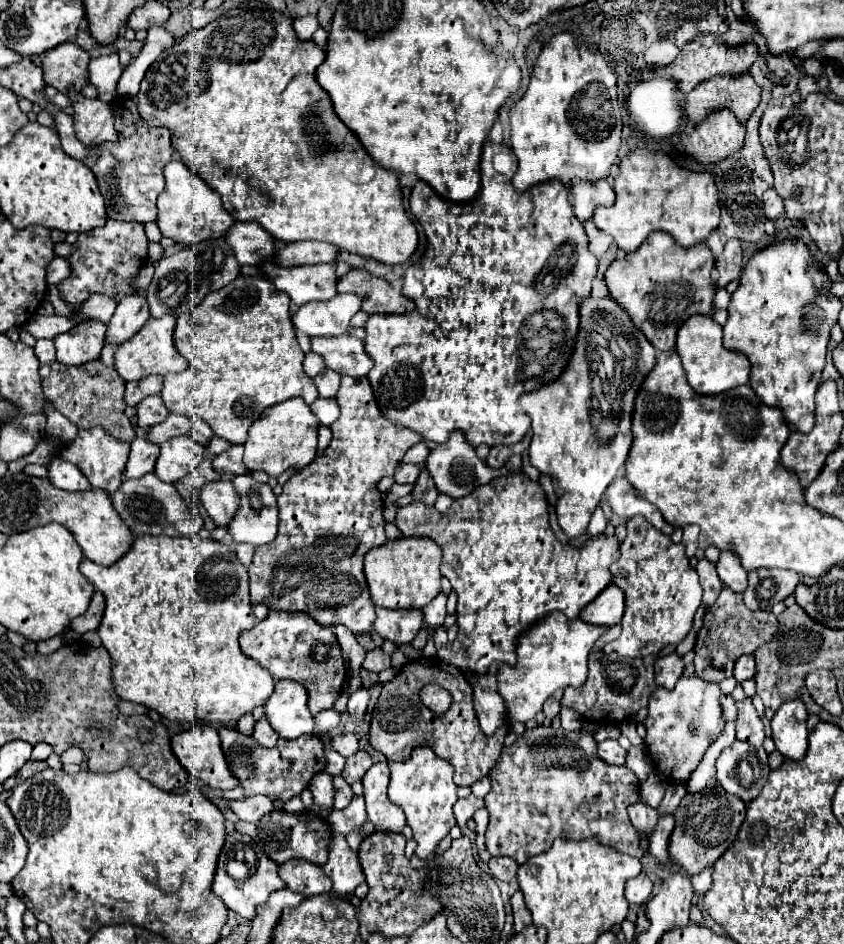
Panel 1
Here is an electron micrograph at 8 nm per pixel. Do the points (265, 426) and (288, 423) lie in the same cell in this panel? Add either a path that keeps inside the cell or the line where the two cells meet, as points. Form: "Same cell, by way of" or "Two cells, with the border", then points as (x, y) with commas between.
Same cell, by way of (277, 427)

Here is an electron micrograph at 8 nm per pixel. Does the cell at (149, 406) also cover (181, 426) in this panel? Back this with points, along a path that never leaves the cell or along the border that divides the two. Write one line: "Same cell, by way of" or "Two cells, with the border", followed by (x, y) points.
Two cells, with the border (150, 428), (154, 425), (157, 425), (158, 423), (162, 423), (162, 421), (165, 421), (168, 418), (169, 414)

